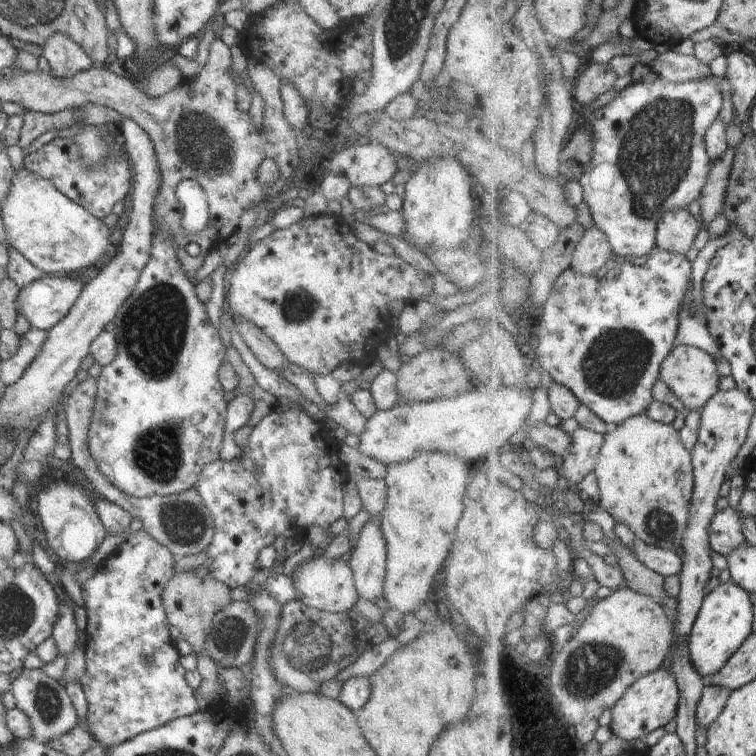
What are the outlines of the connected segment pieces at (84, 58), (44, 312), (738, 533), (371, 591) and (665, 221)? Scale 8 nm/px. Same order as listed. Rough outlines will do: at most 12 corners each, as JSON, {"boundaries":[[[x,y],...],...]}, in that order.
{"boundaries":[[[69,36],[42,48],[50,74],[67,79],[94,66]],[[49,274],[17,300],[30,326],[47,331],[70,312],[84,285]],[[728,507],[711,527],[713,550],[726,558],[746,546],[743,516]],[[381,515],[368,519],[349,567],[357,593],[383,597],[387,548]],[[688,207],[658,223],[657,246],[688,254],[703,227]]]}

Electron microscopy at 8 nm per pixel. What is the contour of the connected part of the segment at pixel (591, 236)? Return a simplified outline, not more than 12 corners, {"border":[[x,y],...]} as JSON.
{"border":[[595,224],[578,244],[572,267],[597,275],[614,252]]}

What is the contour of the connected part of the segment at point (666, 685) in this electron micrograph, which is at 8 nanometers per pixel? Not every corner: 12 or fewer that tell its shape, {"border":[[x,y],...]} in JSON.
{"border":[[665,666],[612,710],[610,729],[642,740],[678,716],[680,688]]}

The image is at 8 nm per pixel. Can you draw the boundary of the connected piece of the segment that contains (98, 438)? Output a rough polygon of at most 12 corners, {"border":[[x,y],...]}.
{"border":[[171,232],[112,322],[87,445],[139,499],[219,459],[227,356]]}

